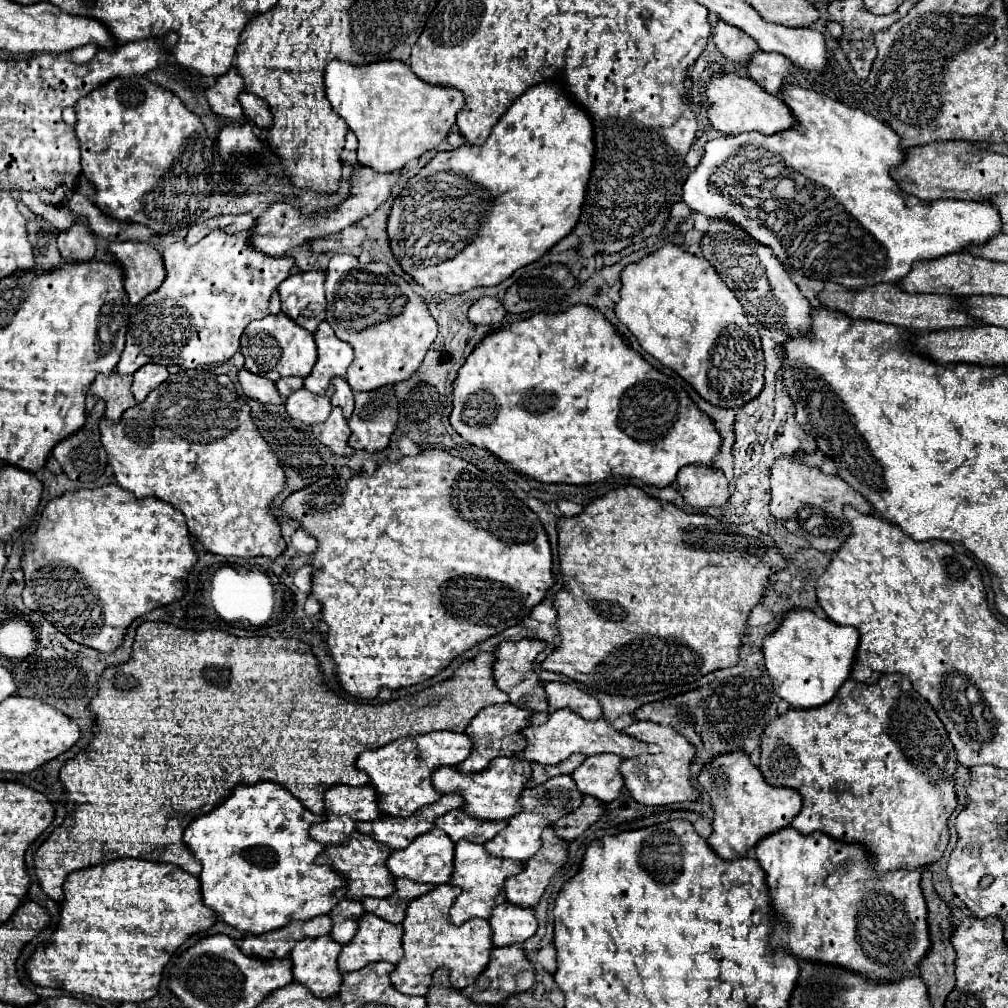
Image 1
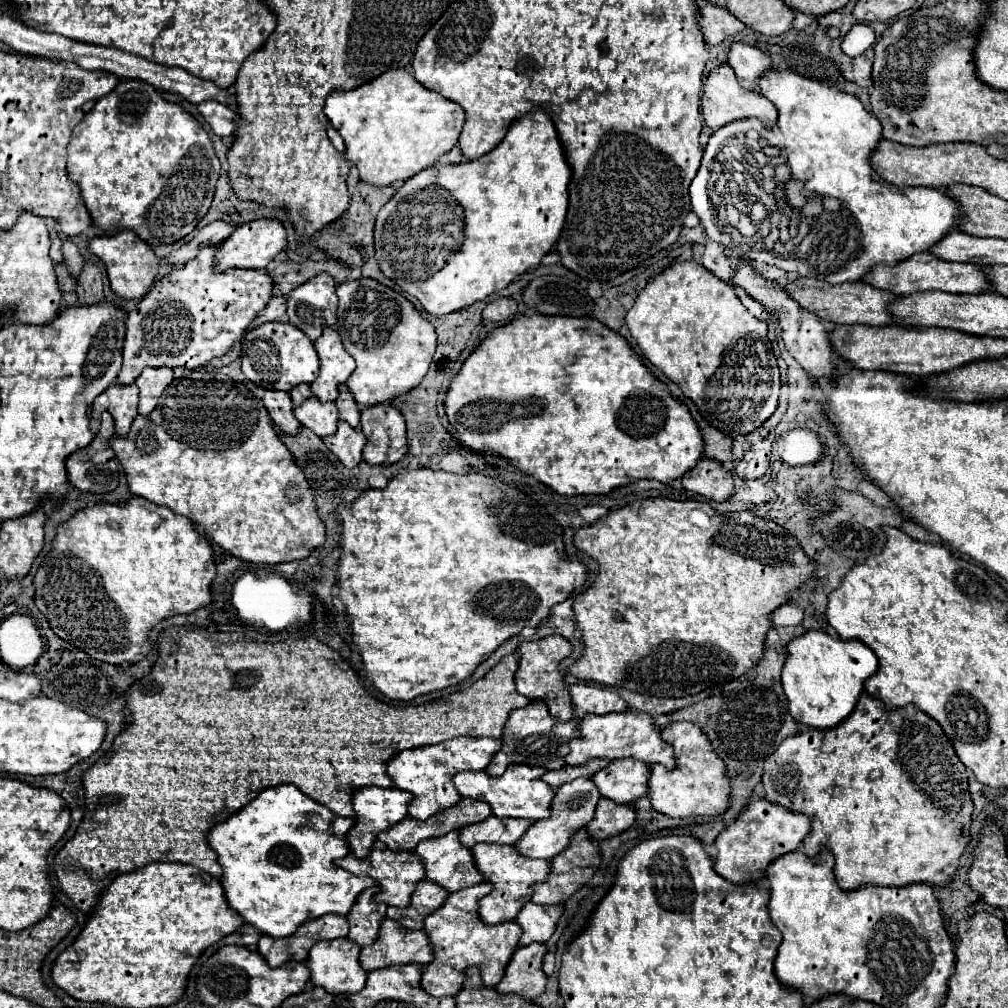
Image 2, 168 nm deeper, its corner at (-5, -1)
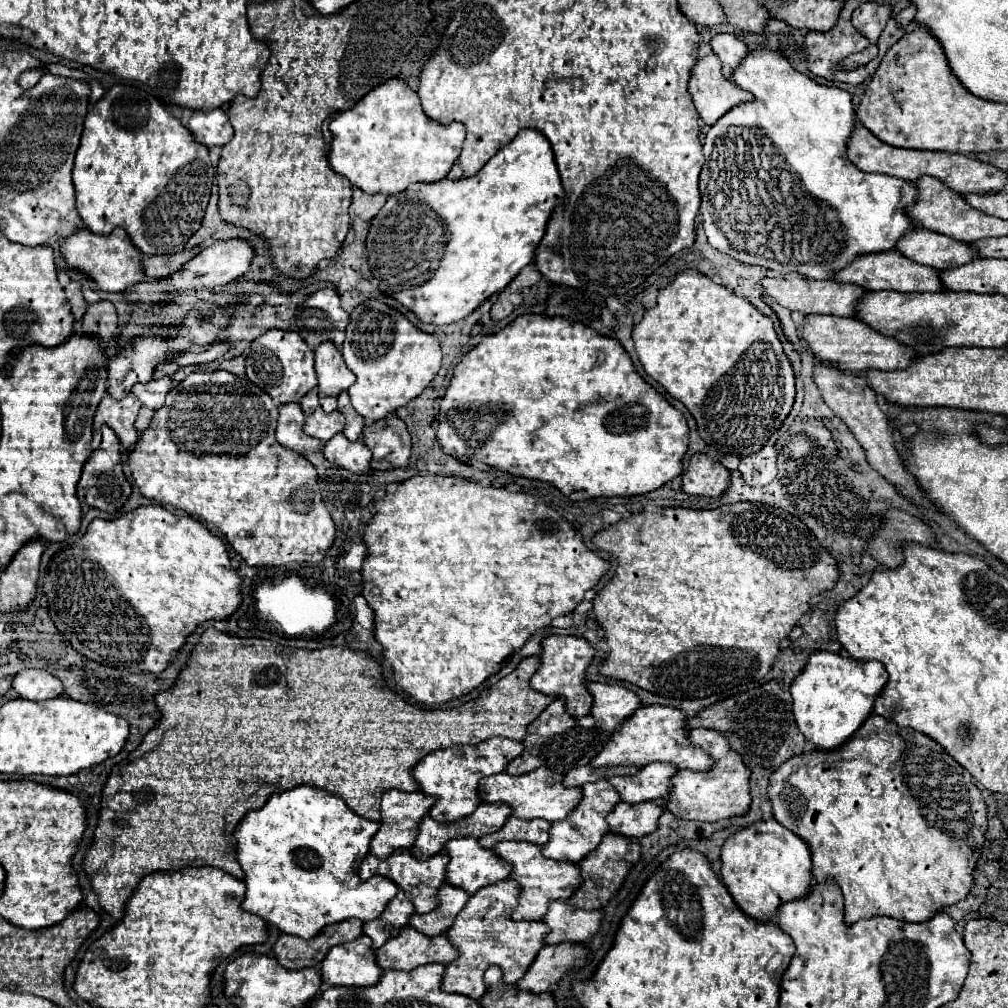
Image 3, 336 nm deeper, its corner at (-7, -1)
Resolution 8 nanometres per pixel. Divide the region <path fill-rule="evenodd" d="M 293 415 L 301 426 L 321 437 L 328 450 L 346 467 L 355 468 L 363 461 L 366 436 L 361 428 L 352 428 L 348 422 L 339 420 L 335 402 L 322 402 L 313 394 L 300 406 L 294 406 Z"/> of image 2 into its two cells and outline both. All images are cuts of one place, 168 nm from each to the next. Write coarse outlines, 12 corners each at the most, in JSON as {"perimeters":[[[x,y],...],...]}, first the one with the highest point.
{"perimeters":[[[314,394],[293,415],[318,437],[337,431],[335,402]],[[339,420],[336,433],[321,438],[346,467],[363,461],[361,428]]]}

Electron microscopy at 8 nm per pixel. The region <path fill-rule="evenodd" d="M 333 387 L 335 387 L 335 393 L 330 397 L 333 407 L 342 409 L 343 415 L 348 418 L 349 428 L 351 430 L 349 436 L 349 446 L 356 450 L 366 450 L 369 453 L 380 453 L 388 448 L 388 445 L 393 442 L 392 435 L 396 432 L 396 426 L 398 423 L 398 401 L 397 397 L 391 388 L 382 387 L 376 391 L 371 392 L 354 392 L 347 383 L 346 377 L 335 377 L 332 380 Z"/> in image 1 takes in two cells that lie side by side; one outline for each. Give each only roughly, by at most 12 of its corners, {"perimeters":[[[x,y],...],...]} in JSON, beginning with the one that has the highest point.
{"perimeters":[[[335,377],[332,406],[350,418],[354,391],[346,377]],[[391,388],[354,392],[349,446],[380,453],[393,442]]]}

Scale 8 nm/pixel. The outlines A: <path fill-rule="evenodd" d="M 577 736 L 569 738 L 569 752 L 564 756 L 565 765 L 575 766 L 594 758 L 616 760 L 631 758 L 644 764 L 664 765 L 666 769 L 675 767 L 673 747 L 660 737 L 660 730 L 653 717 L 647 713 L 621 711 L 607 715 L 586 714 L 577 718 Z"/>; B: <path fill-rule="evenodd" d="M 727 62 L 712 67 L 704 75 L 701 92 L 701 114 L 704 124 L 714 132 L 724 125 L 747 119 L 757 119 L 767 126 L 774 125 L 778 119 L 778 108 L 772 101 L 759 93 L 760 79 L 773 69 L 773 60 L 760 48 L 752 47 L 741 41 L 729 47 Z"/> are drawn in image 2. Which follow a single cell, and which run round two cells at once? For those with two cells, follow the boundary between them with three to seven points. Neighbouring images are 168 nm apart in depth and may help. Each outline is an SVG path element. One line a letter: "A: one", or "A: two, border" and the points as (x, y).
A: one
B: two, border (726, 63), (733, 70), (741, 86), (758, 92)

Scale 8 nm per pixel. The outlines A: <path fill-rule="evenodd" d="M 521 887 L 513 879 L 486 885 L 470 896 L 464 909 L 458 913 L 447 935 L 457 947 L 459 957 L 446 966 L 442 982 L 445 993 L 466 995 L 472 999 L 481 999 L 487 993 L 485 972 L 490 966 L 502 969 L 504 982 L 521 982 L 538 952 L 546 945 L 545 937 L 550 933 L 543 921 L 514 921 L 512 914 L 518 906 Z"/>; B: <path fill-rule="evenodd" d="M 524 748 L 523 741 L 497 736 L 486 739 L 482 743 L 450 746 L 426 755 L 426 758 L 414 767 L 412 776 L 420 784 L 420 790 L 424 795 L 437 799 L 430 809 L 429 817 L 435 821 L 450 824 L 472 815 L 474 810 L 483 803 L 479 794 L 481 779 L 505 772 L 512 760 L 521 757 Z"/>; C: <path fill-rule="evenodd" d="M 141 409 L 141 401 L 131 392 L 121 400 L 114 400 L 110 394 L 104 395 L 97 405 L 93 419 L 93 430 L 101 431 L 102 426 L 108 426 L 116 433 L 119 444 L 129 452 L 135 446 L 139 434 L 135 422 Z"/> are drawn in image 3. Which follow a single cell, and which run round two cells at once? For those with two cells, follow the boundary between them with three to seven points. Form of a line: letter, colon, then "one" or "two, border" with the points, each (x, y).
A: one
B: one
C: one

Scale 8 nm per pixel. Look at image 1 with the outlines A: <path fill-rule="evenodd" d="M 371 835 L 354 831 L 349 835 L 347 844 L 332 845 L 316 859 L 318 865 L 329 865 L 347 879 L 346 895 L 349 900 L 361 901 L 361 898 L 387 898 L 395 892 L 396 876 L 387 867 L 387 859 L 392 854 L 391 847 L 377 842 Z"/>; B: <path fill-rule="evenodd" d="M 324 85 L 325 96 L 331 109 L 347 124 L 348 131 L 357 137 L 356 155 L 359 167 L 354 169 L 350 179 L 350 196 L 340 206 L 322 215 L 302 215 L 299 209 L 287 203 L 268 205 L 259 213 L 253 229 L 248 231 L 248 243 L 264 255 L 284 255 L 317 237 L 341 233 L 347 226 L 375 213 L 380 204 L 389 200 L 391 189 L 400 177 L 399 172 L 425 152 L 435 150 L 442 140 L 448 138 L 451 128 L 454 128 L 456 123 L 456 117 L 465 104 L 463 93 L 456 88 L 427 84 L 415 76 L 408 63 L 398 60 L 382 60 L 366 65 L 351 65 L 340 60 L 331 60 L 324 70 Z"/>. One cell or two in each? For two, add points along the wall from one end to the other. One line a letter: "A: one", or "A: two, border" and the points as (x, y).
A: one
B: two, border (358, 167), (367, 165), (379, 172), (398, 172)

